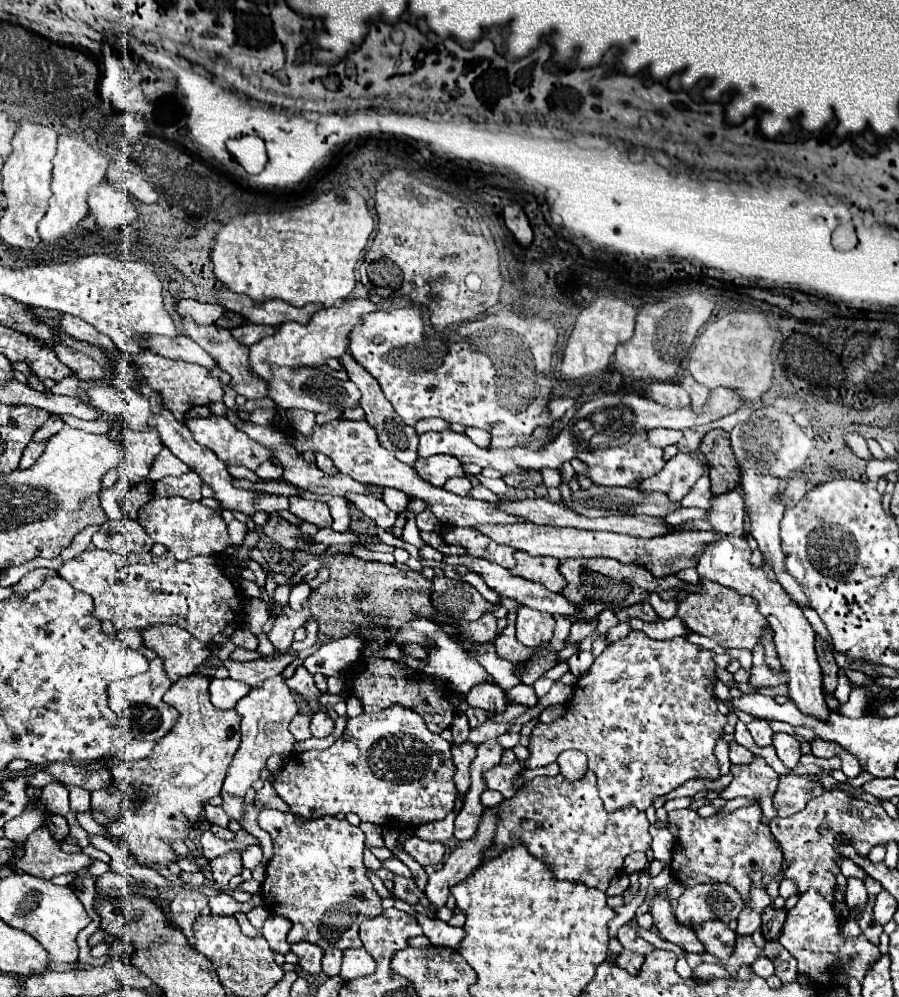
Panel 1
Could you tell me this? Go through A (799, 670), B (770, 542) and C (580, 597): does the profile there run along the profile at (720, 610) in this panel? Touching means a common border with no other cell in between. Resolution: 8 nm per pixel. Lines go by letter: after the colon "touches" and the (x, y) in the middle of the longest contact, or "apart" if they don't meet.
A: touches (740, 593)
B: apart
C: touches (697, 591)

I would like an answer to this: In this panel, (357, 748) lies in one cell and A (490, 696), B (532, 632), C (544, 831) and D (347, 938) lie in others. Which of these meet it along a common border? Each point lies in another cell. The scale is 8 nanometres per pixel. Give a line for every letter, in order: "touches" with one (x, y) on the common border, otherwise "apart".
A: apart
B: apart
C: apart
D: touches (311, 817)

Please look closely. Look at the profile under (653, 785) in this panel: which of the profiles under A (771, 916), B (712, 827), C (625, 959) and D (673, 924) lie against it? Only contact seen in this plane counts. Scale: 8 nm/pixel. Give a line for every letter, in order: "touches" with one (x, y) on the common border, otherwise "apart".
A: apart
B: apart
C: apart
D: apart

